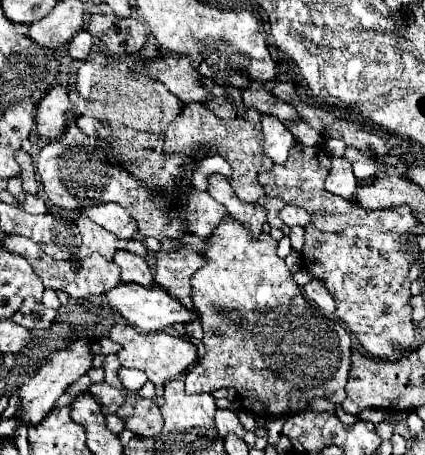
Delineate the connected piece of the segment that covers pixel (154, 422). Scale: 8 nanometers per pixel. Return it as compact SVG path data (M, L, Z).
M135 394L135 412L125 420L125 428L131 430L137 436L157 436L161 430L161 412L159 406L155 404L155 400L143 398L139 394Z

